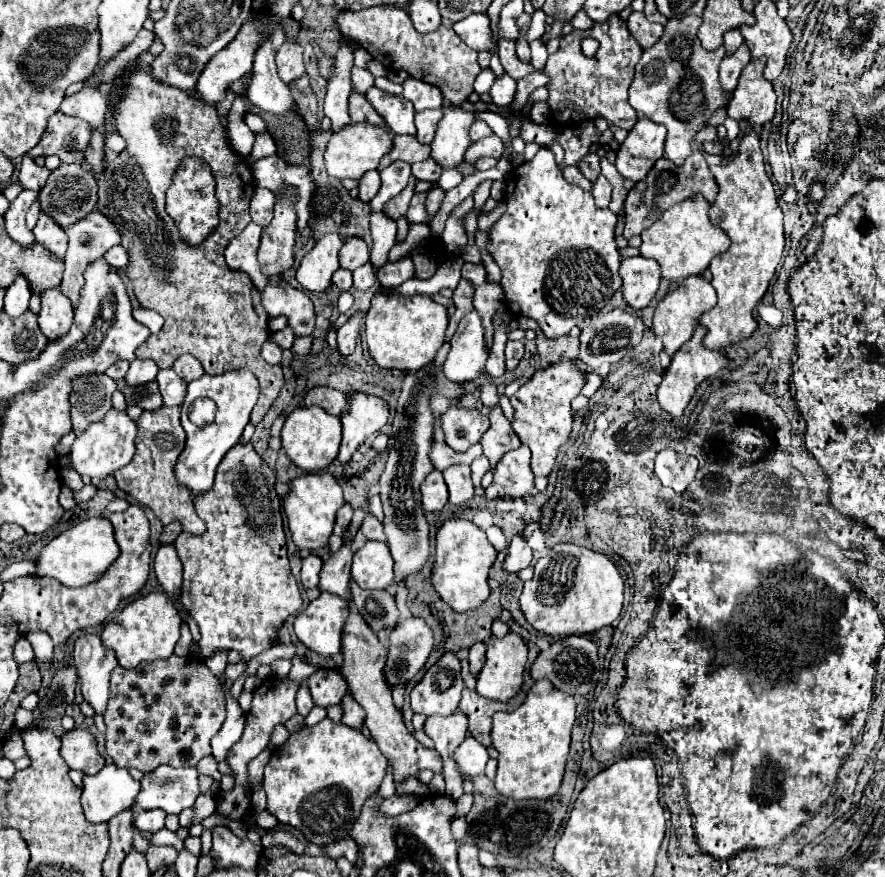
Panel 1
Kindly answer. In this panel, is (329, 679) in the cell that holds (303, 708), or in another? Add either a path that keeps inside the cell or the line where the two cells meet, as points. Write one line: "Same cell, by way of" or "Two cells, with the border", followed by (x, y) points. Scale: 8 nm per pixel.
Two cells, with the border (305, 683), (309, 688), (310, 694), (312, 695), (312, 700), (314, 701), (315, 705)

